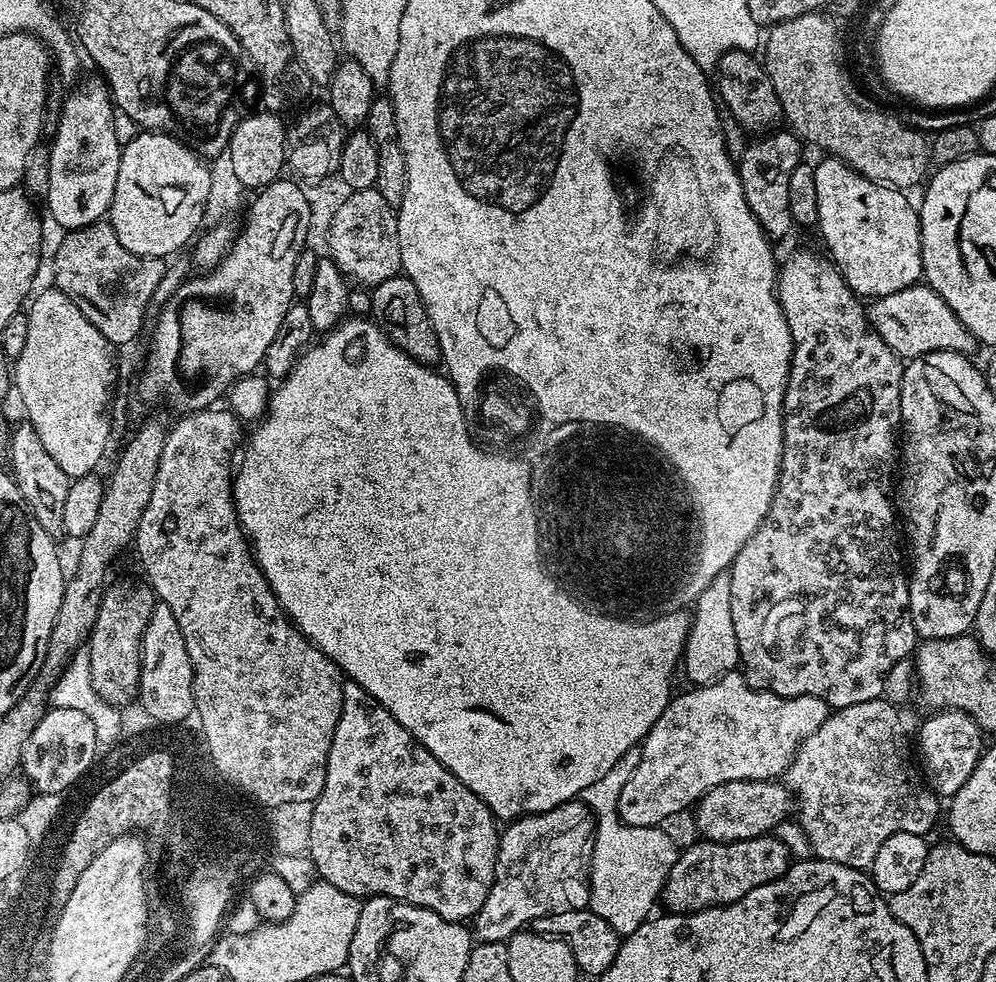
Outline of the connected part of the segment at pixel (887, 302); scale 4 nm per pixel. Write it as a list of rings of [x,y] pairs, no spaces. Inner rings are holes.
[[[927,283],[911,284],[906,290],[898,290],[898,294],[886,294],[873,299],[866,315],[868,323],[894,350],[897,356],[905,361],[913,360],[915,356],[921,356],[927,352],[962,352],[972,354],[978,348],[978,342],[962,326],[962,322],[946,306],[946,302]],[[872,304],[872,308],[871,308]]]

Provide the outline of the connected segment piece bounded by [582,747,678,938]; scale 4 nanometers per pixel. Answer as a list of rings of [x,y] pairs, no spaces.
[[[639,747],[626,750],[604,777],[586,786],[582,800],[595,817],[595,840],[591,860],[590,911],[606,918],[623,938],[634,934],[638,926],[653,915],[652,907],[661,899],[664,883],[674,866],[678,847],[663,831],[663,827],[630,826],[622,822],[618,810],[618,794],[630,782],[630,774],[638,770]]]

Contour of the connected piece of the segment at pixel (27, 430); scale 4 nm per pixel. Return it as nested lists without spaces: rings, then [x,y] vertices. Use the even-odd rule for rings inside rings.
[[[21,422],[17,428],[13,427],[6,443],[8,460],[12,463],[10,475],[15,480],[30,514],[38,518],[38,526],[42,526],[42,530],[49,532],[52,537],[63,537],[65,530],[62,513],[66,510],[66,494],[70,494],[72,480],[59,468],[58,462],[50,458],[50,453],[47,452],[46,446],[42,446],[42,441],[38,439],[32,424]]]

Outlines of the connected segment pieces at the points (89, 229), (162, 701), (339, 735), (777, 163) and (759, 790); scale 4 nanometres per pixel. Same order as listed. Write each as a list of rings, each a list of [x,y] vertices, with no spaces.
[[[107,222],[73,228],[63,235],[52,260],[54,286],[86,314],[112,345],[130,343],[146,328],[147,303],[163,277],[165,261],[159,256],[130,254]]]
[[[157,603],[150,614],[150,622],[144,631],[140,643],[140,654],[148,654],[152,666],[146,676],[140,676],[140,691],[148,704],[148,712],[159,716],[157,725],[169,726],[173,720],[181,720],[193,715],[196,703],[192,689],[192,663],[186,650],[186,642],[182,638],[182,630],[178,630],[178,622],[174,614],[170,614],[170,606]]]
[[[345,679],[342,714],[330,742],[326,786],[310,808],[307,855],[319,879],[357,898],[389,896],[430,910],[447,920],[468,922],[483,908],[494,882],[501,833],[492,811],[426,746],[417,740],[374,699],[361,684]]]
[[[772,130],[747,145],[744,156],[738,161],[738,171],[746,202],[758,218],[764,235],[779,242],[788,231],[794,228],[790,214],[790,174],[801,163],[802,141],[791,130]]]
[[[739,780],[714,786],[695,805],[696,828],[705,840],[738,842],[775,833],[776,828],[789,819],[794,797],[783,783],[776,780]]]

